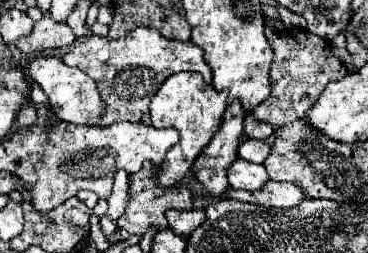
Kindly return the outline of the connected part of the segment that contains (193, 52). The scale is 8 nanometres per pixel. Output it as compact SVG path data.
M137 27L119 39L109 37L87 37L85 41L73 43L71 51L63 57L71 67L85 71L99 87L103 101L107 103L107 113L101 117L99 125L113 125L119 121L141 121L143 113L149 111L149 101L161 87L161 83L179 71L197 71L207 83L211 83L211 69L203 61L203 49L191 41L173 41L161 37L155 29Z

